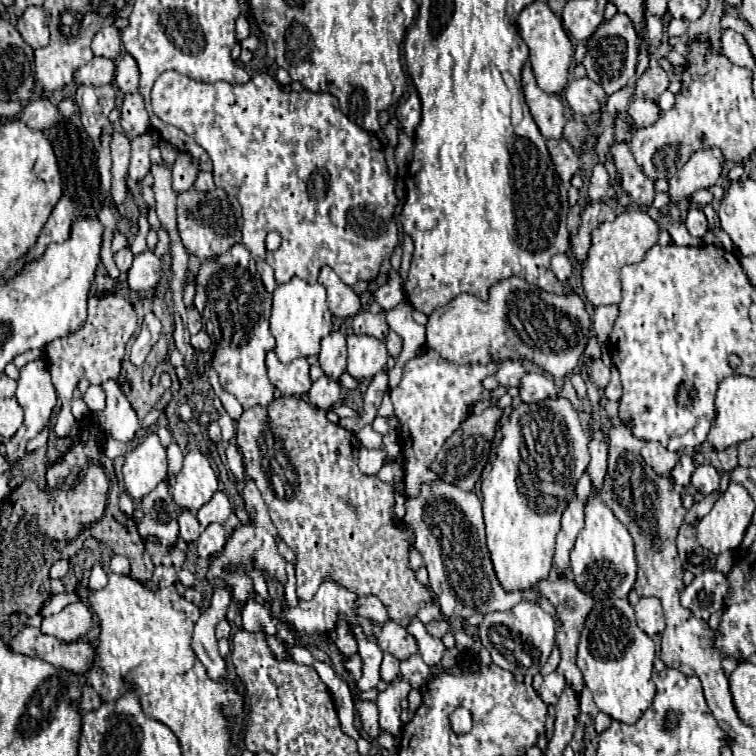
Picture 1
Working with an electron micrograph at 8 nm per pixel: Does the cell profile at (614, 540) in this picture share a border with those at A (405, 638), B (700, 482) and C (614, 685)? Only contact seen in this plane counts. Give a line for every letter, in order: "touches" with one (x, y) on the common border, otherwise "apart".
A: apart
B: apart
C: touches (611, 598)

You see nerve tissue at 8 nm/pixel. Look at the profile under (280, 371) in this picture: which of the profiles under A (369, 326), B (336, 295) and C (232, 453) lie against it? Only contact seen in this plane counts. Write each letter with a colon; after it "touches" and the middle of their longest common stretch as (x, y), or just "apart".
A: apart
B: apart
C: apart

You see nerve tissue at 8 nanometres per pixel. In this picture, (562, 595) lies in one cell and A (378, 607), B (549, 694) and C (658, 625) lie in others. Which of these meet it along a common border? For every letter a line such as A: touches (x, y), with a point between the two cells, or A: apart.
A: apart
B: touches (562, 675)
C: apart

